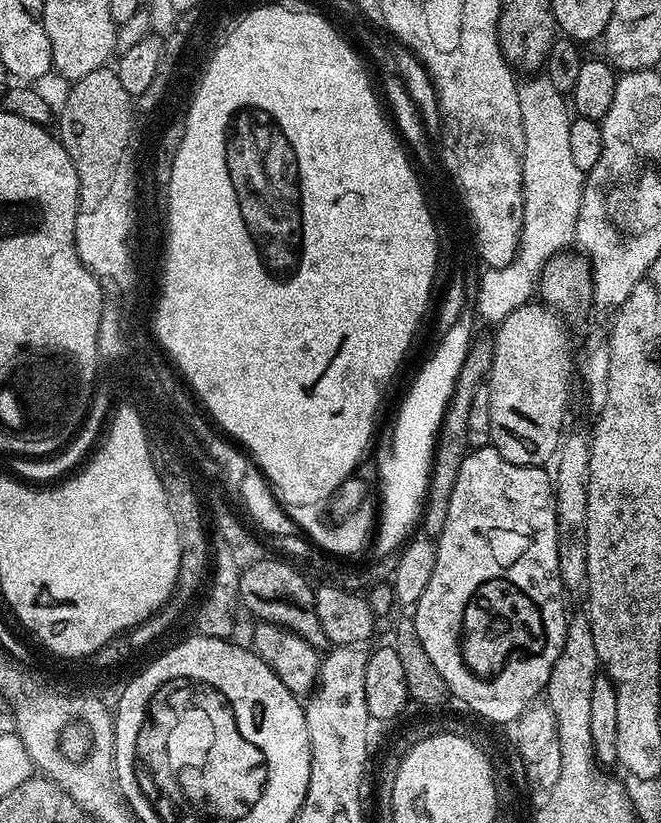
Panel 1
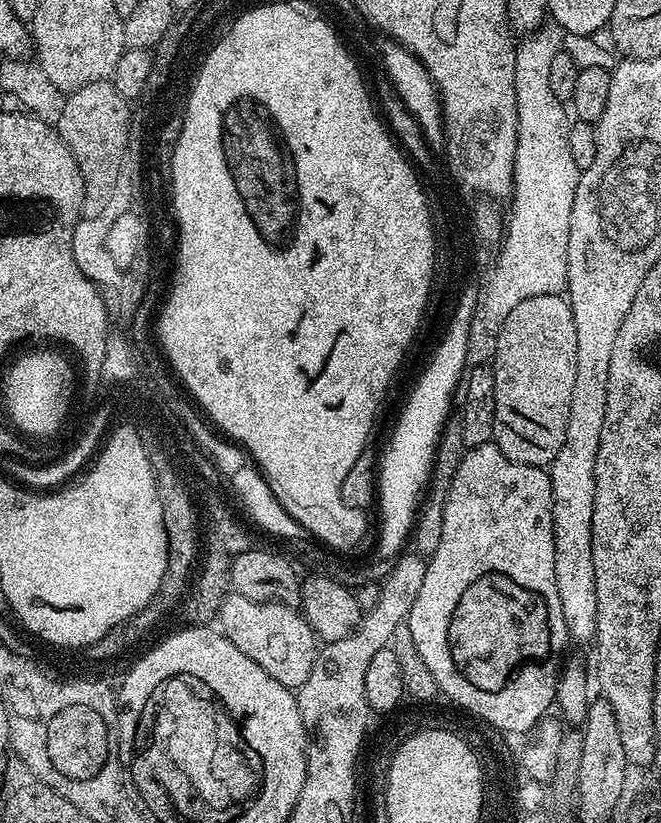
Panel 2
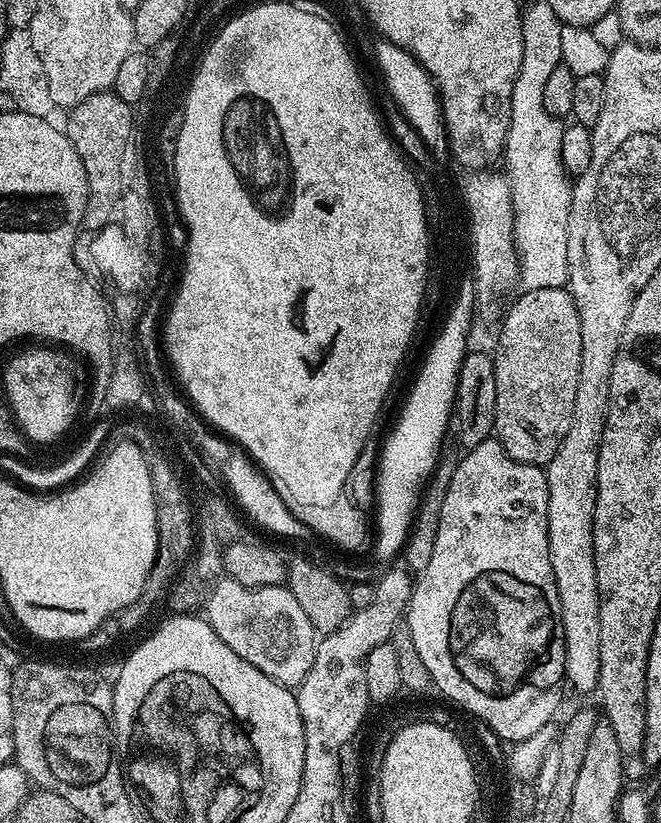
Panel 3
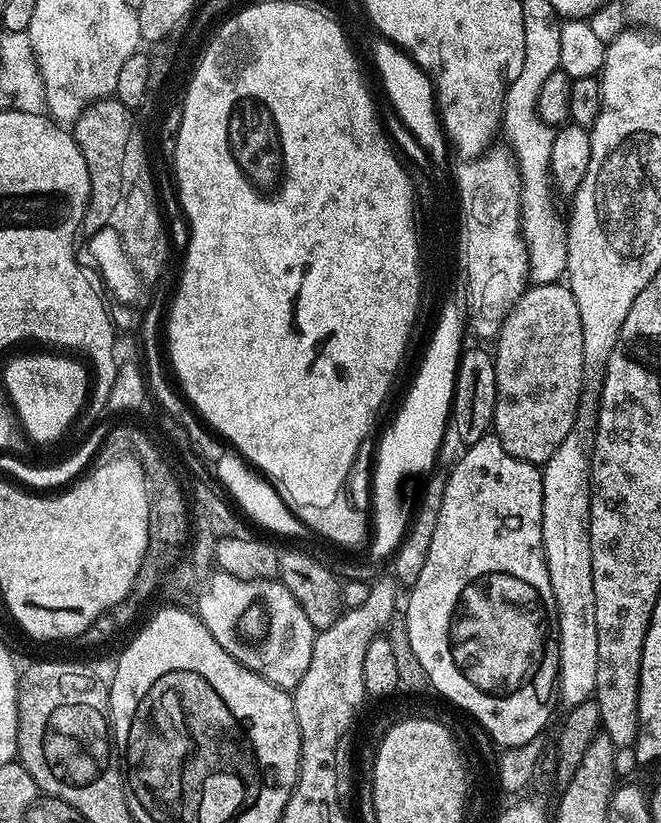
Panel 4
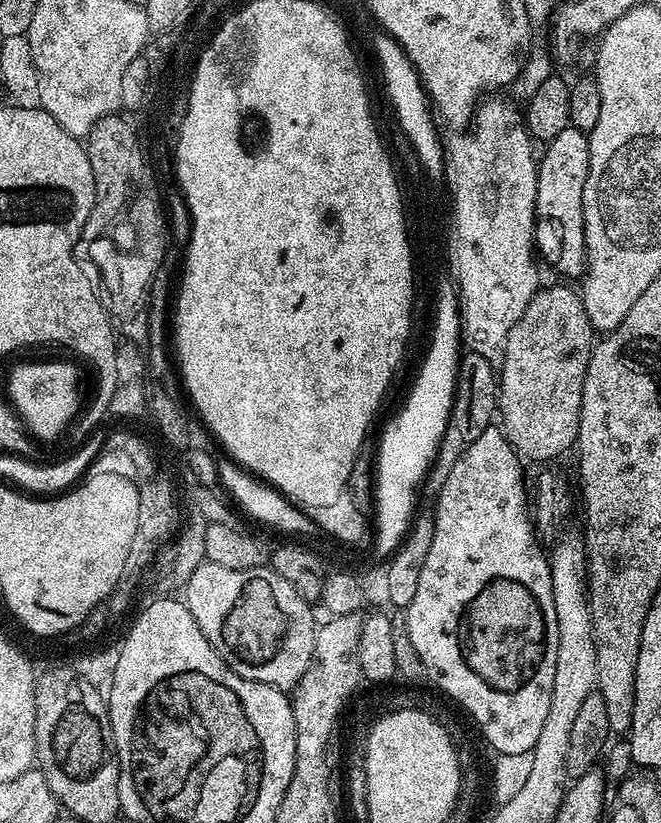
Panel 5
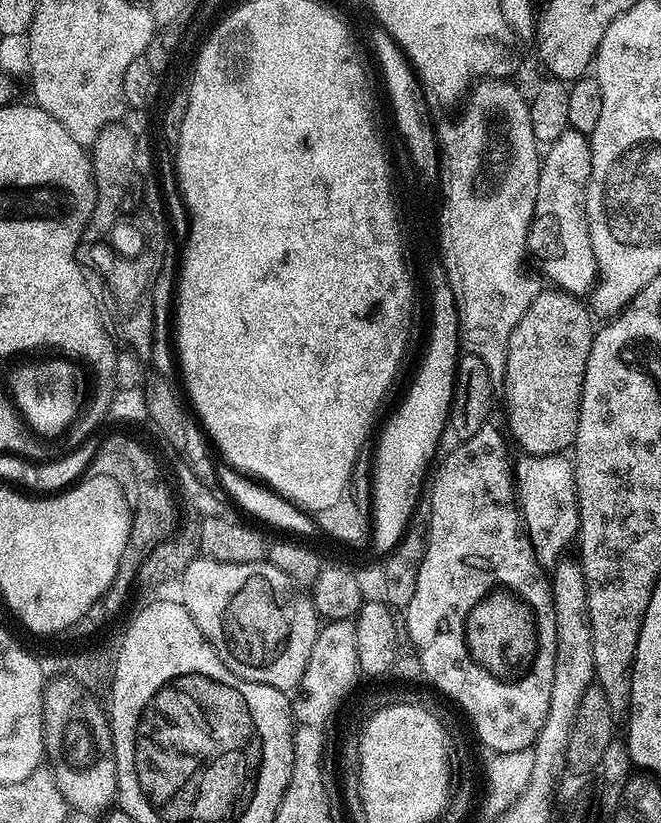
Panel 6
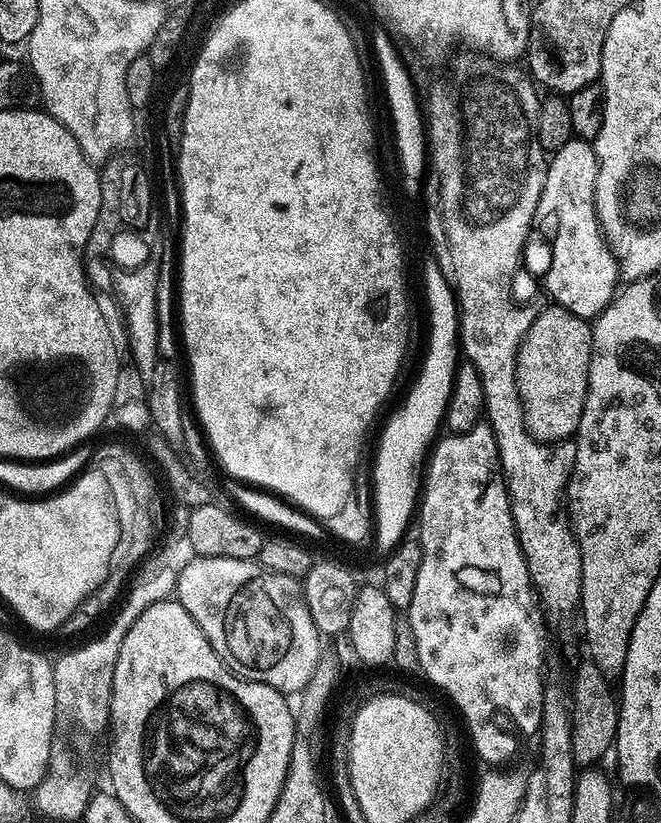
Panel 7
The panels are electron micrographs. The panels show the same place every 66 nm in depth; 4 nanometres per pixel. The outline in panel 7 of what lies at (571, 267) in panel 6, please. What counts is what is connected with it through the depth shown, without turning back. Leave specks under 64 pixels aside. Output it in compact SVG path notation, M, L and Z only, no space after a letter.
M573 138L548 160L542 194L538 198L536 220L552 220L552 257L542 288L559 307L585 318L595 318L618 291L618 265L604 241L596 217L595 147L587 140Z

